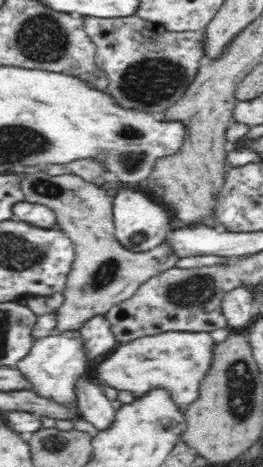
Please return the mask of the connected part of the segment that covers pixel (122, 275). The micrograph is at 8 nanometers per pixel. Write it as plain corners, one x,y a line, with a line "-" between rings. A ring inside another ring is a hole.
40,171
21,175
20,186
23,195
25,195
25,201
50,207
55,212
58,226
69,236
74,245
74,260
66,277
66,287
62,292
64,301
54,312
55,333
79,332
86,320
92,316
106,317
107,312
113,306
119,305
122,301
133,296
134,292
143,283
147,283
148,279
167,271
169,268
175,268
178,259
170,243
163,242
163,245
159,244
146,252
132,252
119,243
114,234
114,218
111,216
113,202
101,186
89,183
82,177
73,174
54,176

